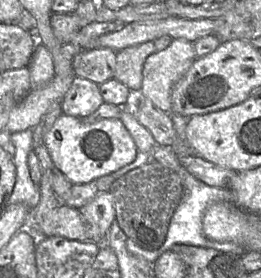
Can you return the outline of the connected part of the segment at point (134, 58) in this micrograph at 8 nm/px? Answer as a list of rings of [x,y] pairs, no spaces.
[[[165,35],[118,51],[113,78],[126,85],[129,90],[141,90],[146,59],[151,54],[166,49],[172,40],[172,37]]]

